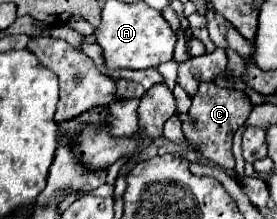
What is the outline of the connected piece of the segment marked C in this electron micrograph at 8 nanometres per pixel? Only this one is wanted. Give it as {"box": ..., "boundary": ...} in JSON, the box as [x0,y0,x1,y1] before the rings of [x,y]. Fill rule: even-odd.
{"box":[182,81,252,171],"boundary":[[[206,81],[206,83],[200,83],[198,95],[192,99],[192,107],[188,111],[188,115],[194,119],[194,123],[190,125],[184,121],[182,133],[184,133],[186,141],[192,143],[192,147],[196,147],[204,159],[224,167],[226,171],[232,171],[234,155],[230,155],[230,139],[236,133],[236,129],[246,123],[250,111],[252,111],[252,105],[250,105],[248,97],[244,95],[244,91],[220,89],[212,81]]]}

